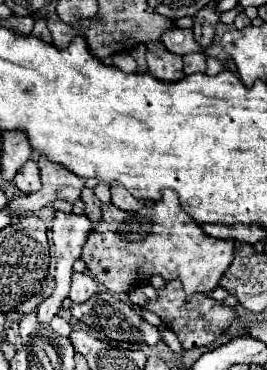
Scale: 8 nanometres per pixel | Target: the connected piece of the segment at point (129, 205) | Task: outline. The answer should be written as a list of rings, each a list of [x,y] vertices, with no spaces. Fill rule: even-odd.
[[[112,185],[112,203],[122,209],[122,211],[138,211],[140,207],[150,205],[148,201],[140,201],[136,197],[132,197],[126,189],[122,189],[120,185]]]

